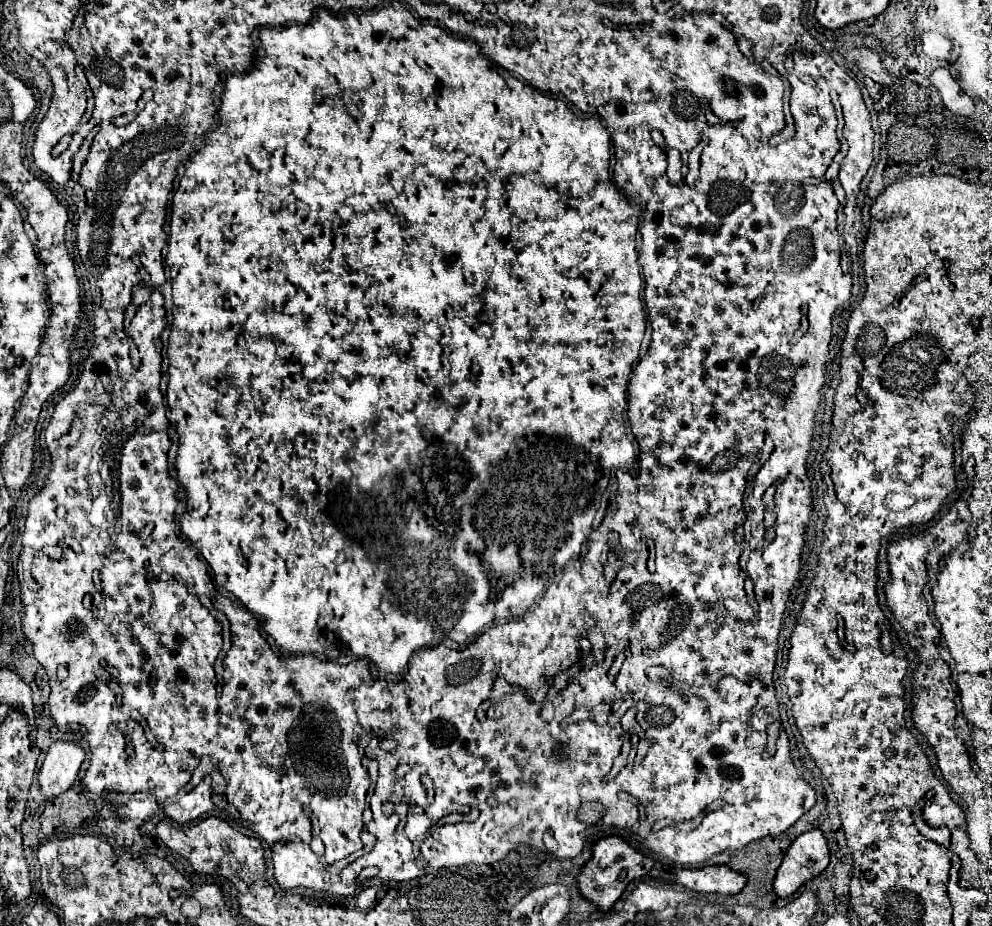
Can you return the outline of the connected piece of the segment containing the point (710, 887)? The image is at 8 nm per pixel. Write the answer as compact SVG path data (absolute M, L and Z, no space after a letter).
M706 866L696 870L696 890L698 892L718 892L718 894L736 894L744 888L746 878L736 874L728 866Z

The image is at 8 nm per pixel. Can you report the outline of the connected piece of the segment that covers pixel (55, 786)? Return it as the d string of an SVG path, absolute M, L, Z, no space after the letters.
M62 740L54 742L38 774L40 790L46 796L58 796L66 792L74 784L84 758L86 758L86 752L80 744L62 742Z

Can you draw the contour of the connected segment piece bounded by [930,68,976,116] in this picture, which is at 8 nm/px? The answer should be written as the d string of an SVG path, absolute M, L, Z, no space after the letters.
M936 68L930 74L930 82L938 90L942 102L946 104L946 108L950 112L960 114L960 116L972 116L976 112L972 98L958 86L958 82L950 76L950 72L946 68Z

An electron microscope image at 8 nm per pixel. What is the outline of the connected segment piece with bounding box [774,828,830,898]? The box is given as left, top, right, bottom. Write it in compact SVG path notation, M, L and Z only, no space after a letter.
M808 830L800 834L784 856L774 880L778 896L792 896L806 880L818 876L830 862L830 850L822 830Z

